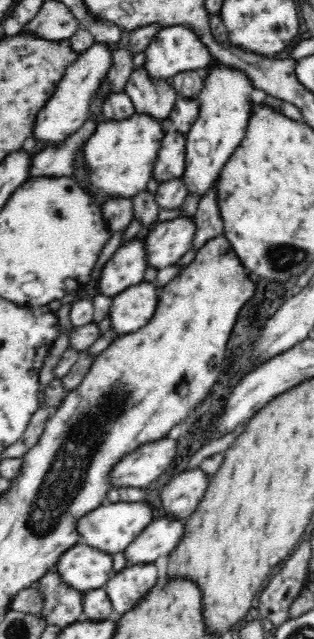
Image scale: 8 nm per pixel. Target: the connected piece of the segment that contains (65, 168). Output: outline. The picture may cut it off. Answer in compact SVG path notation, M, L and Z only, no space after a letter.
M88 119L74 135L61 145L48 147L30 158L28 179L36 177L72 177L74 172L74 152L84 146L84 142L92 136L97 124Z

